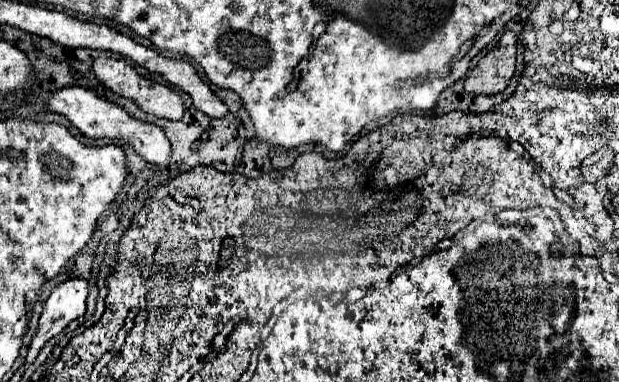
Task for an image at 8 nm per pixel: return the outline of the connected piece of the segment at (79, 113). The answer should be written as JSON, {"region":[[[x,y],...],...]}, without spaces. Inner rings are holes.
{"region":[[[69,85],[69,87],[57,89],[49,97],[47,105],[49,105],[49,111],[67,117],[85,137],[91,137],[91,139],[123,139],[145,161],[155,163],[155,165],[169,165],[171,143],[165,137],[165,133],[163,133],[161,127],[157,127],[153,123],[143,123],[143,121],[133,119],[125,109],[121,109],[119,105],[113,105],[113,103],[101,99],[101,97],[97,97],[89,89],[83,89],[79,85]]]}

